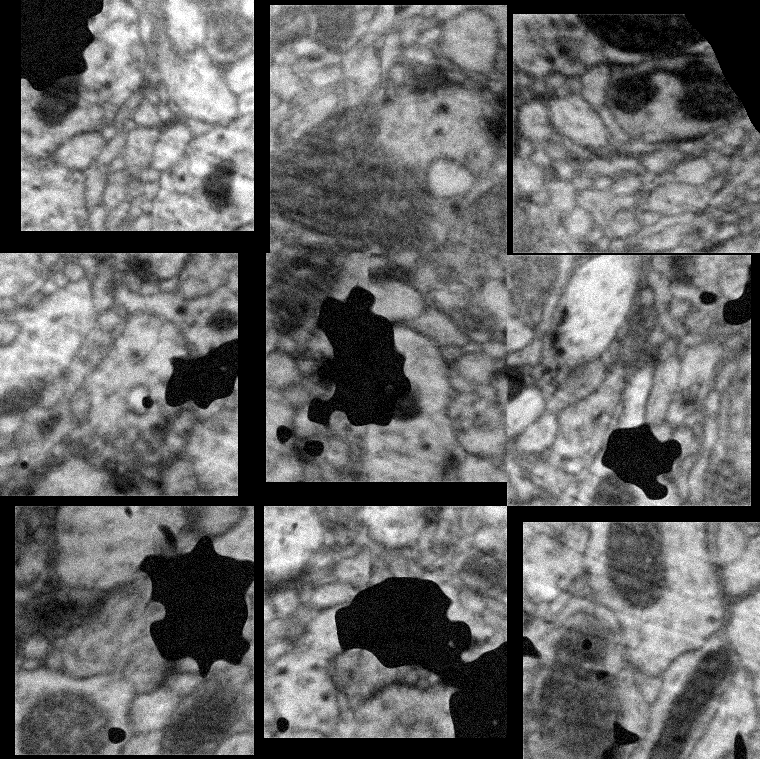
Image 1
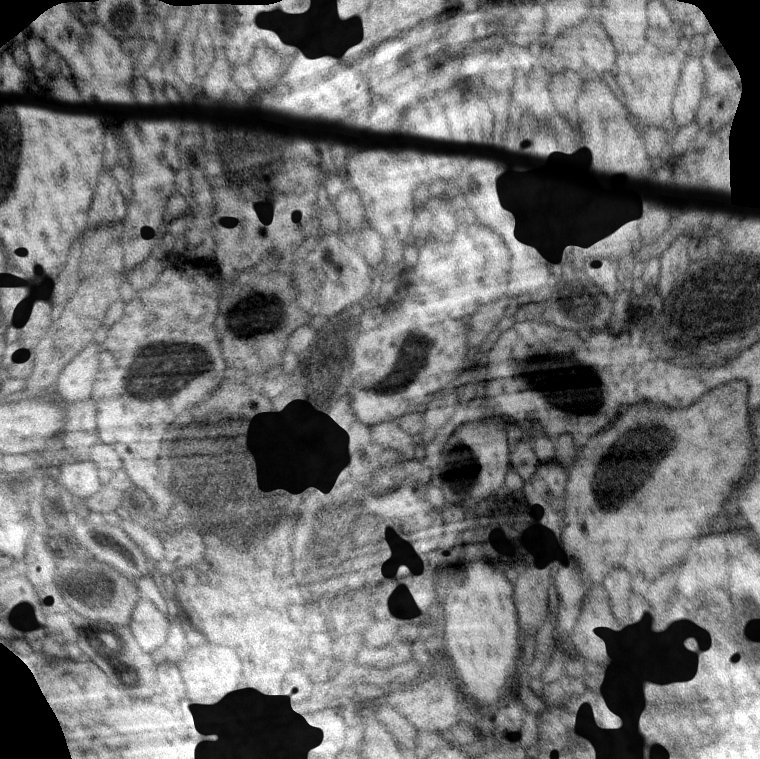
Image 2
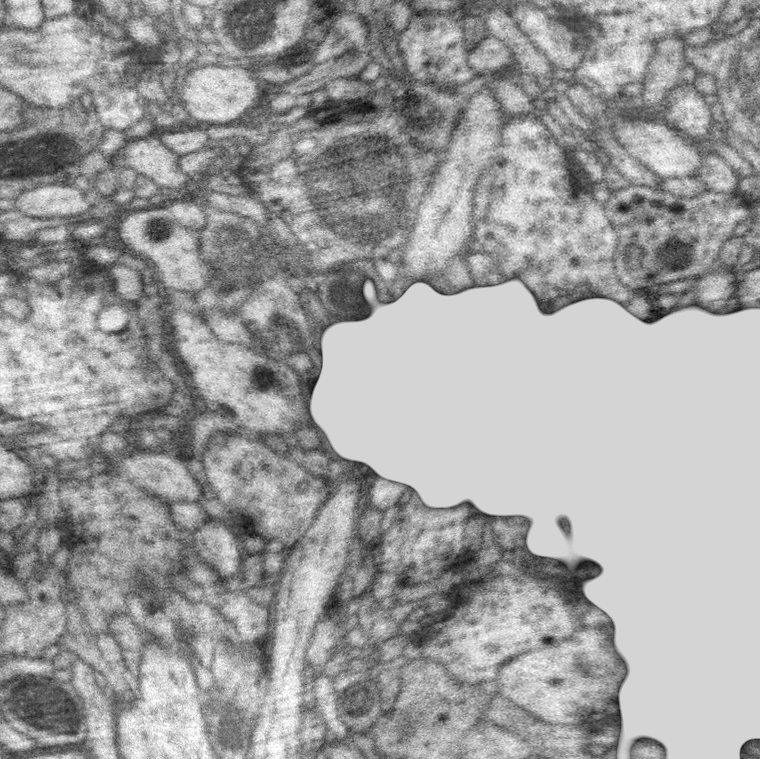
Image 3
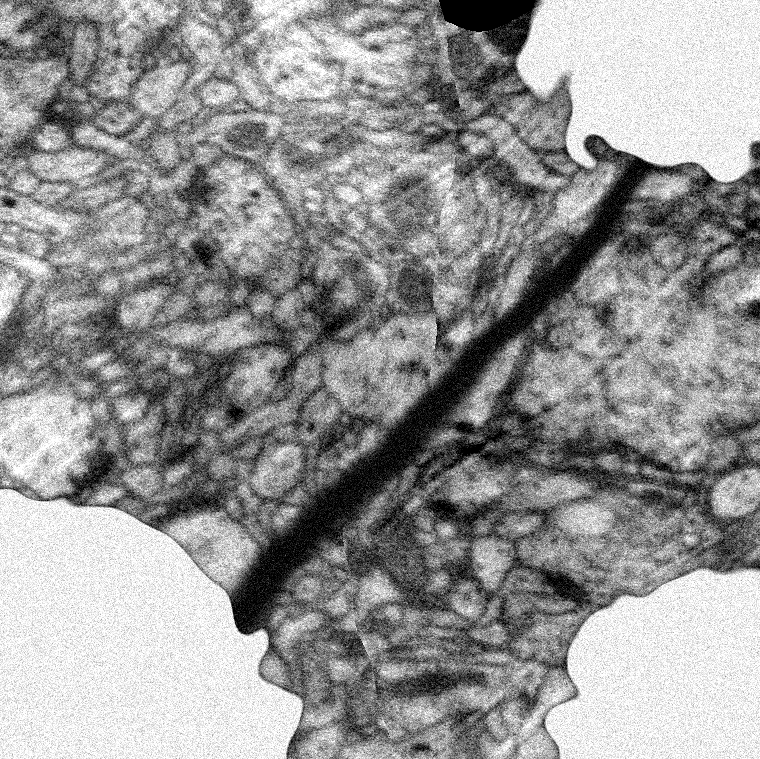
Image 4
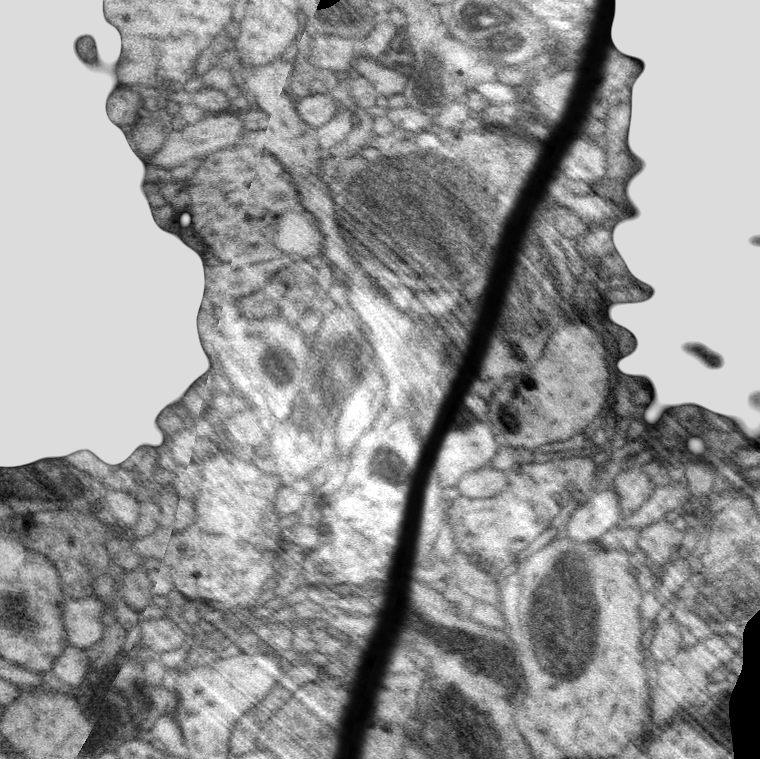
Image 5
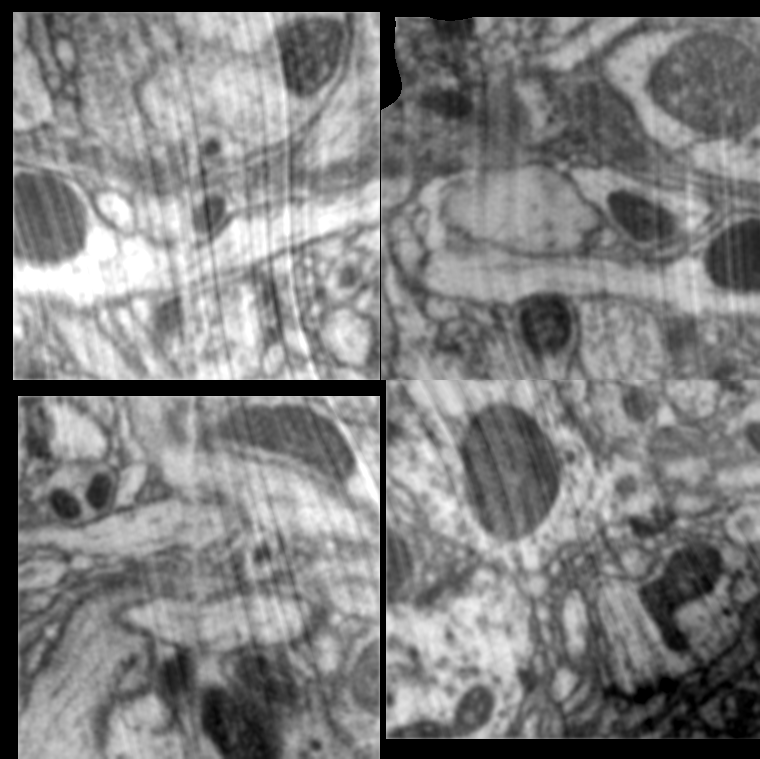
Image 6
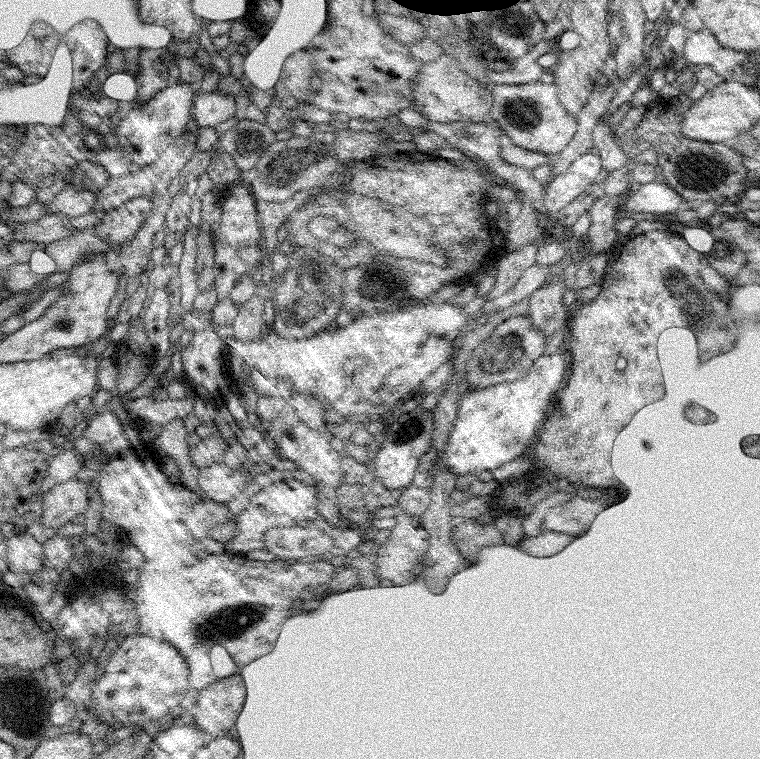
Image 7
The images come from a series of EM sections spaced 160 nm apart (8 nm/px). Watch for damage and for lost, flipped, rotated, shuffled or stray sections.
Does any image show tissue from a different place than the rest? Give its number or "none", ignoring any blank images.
6

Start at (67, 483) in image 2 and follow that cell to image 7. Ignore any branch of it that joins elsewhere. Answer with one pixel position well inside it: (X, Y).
(211, 109)

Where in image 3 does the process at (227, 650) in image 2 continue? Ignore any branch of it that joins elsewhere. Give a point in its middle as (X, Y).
(215, 96)

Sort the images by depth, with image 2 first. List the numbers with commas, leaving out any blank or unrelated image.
2, 1, 5, 3, 4, 7

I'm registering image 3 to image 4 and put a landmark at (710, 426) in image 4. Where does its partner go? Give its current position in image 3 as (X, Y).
(38, 410)

